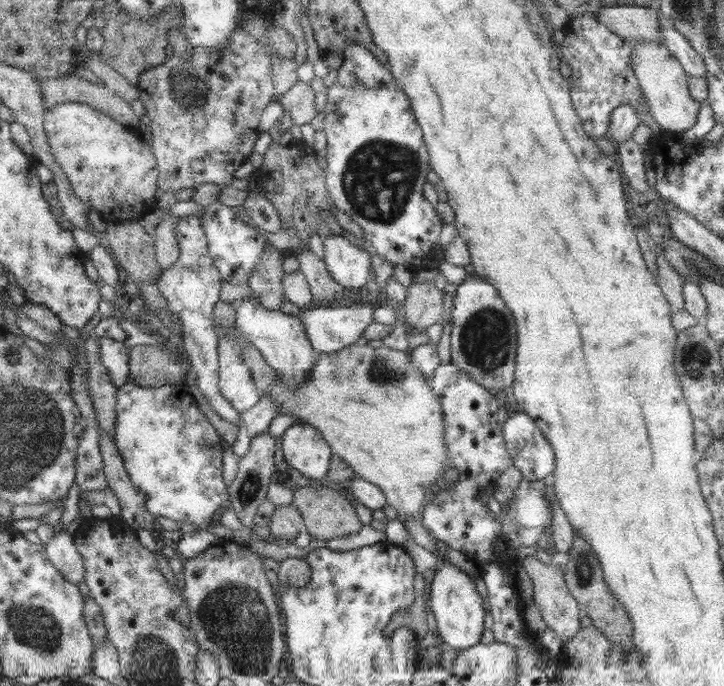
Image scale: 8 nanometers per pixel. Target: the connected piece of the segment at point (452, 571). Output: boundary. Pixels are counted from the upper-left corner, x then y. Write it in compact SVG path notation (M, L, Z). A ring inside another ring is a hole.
M441 560L430 584L430 606L438 624L438 632L446 647L451 646L459 650L481 644L487 611L483 606L483 598L477 592L477 586L469 574L461 572L457 566L449 564L446 560Z

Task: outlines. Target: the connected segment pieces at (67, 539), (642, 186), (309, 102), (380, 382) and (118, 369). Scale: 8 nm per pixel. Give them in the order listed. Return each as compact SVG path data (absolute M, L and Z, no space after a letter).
M66 531L57 533L53 542L46 544L51 564L76 585L85 580L84 559L79 553L72 534Z
M625 140L618 143L616 152L623 176L636 193L645 192L649 188L645 179L645 167L642 164L642 151L632 140Z
M298 81L291 90L281 96L279 101L284 110L290 113L294 124L307 124L317 116L315 93L311 83Z
M357 342L334 353L318 353L317 357L306 384L288 386L277 374L273 388L263 394L278 402L282 414L299 417L303 423L321 431L334 454L339 455L357 476L379 486L388 504L398 512L396 524L404 524L413 518L421 521L420 512L426 504L427 489L435 490L435 480L443 476L445 468L454 467L454 462L446 442L442 402L414 364L410 351L384 346L372 348L368 342Z
M98 337L100 357L116 387L125 386L130 380L130 348L124 341Z

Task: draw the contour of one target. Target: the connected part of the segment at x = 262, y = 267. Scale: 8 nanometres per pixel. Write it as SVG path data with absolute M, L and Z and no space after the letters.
M267 247L248 282L253 298L270 309L279 310L286 299L283 257L284 253L281 251Z

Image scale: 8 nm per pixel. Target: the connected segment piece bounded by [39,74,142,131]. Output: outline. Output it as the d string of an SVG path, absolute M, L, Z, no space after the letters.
M77 74L69 78L39 80L39 84L46 98L46 110L69 100L82 102L102 110L125 126L131 126L138 131L142 129L131 103L103 85L97 86L89 80L84 81Z

